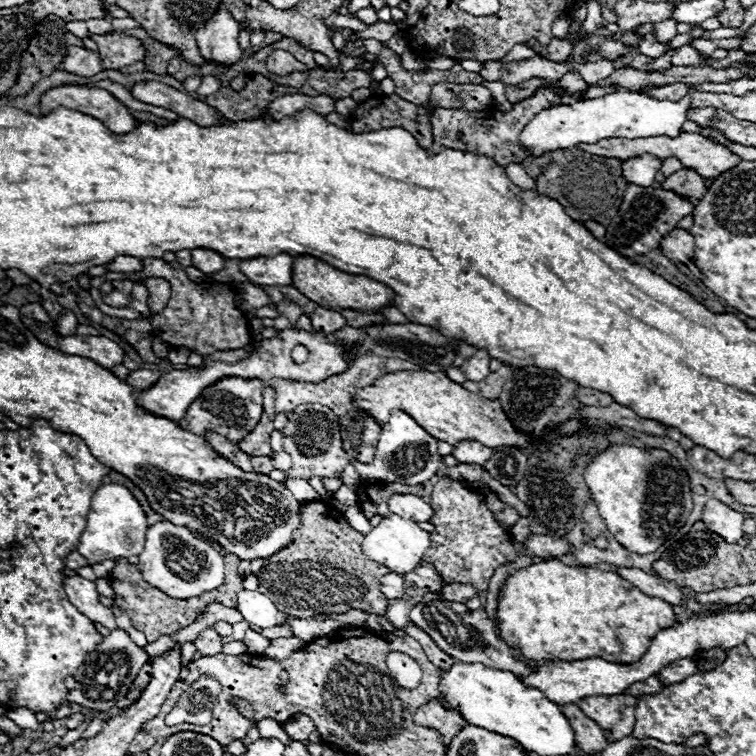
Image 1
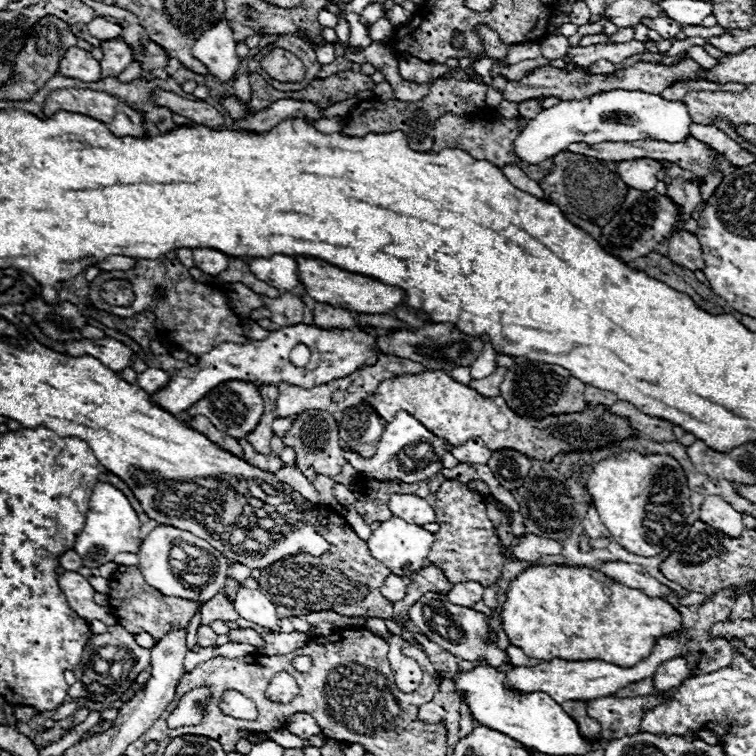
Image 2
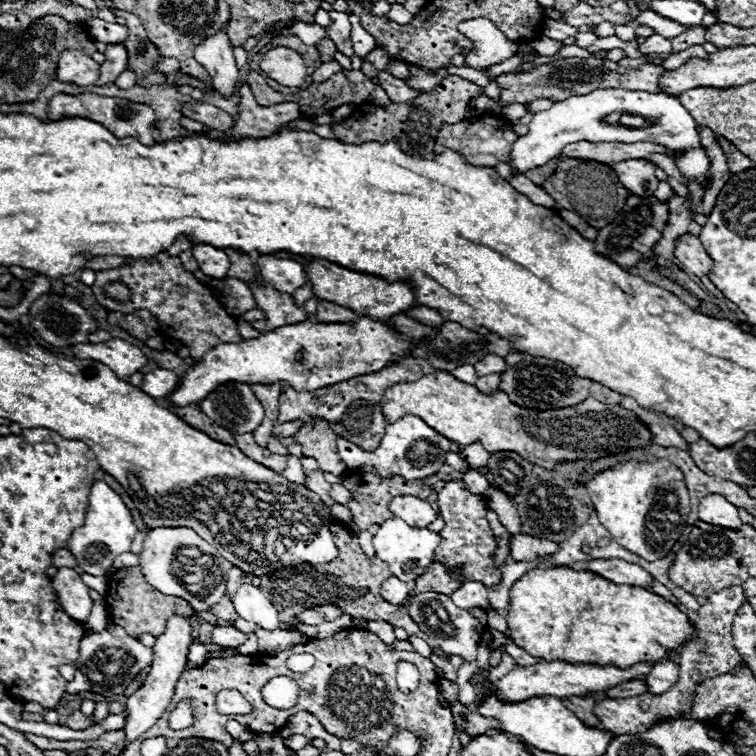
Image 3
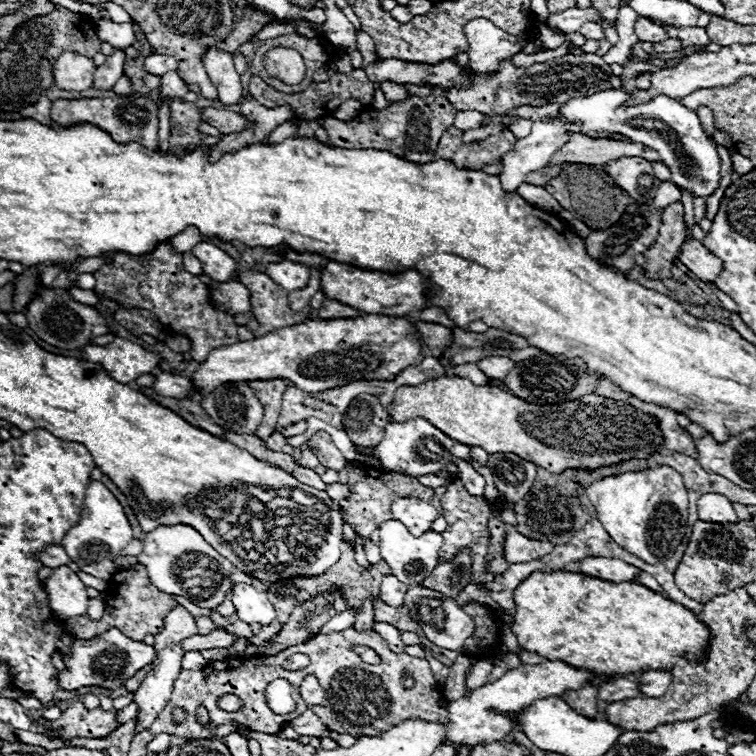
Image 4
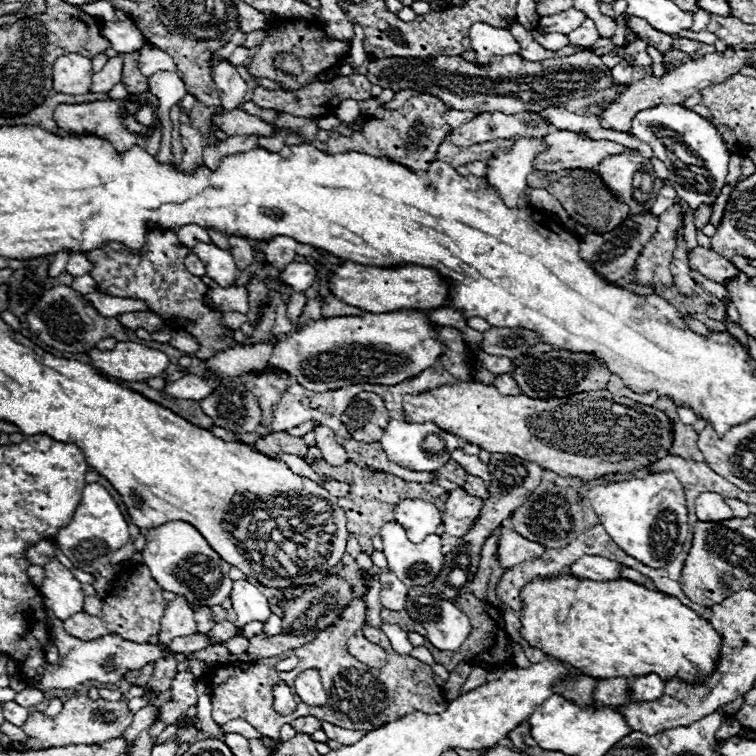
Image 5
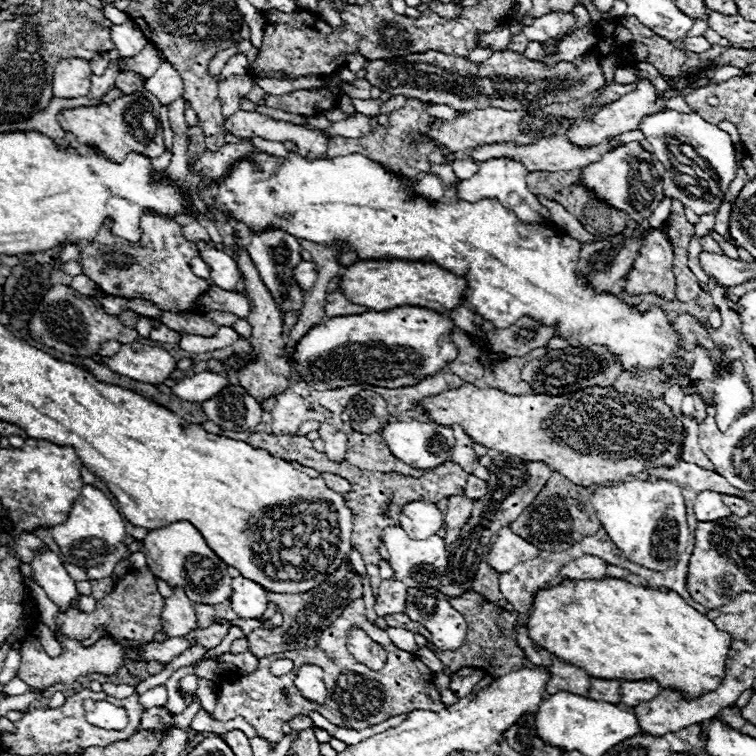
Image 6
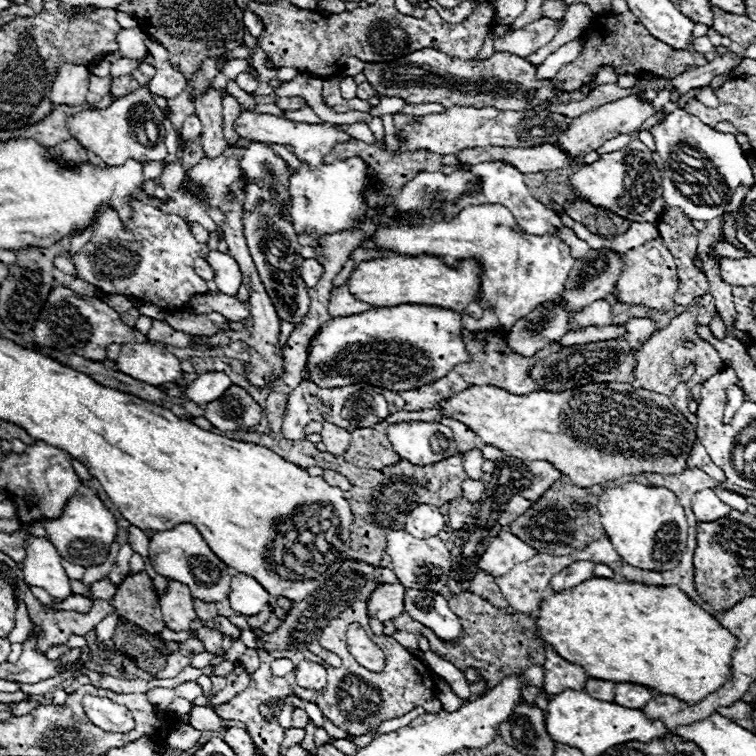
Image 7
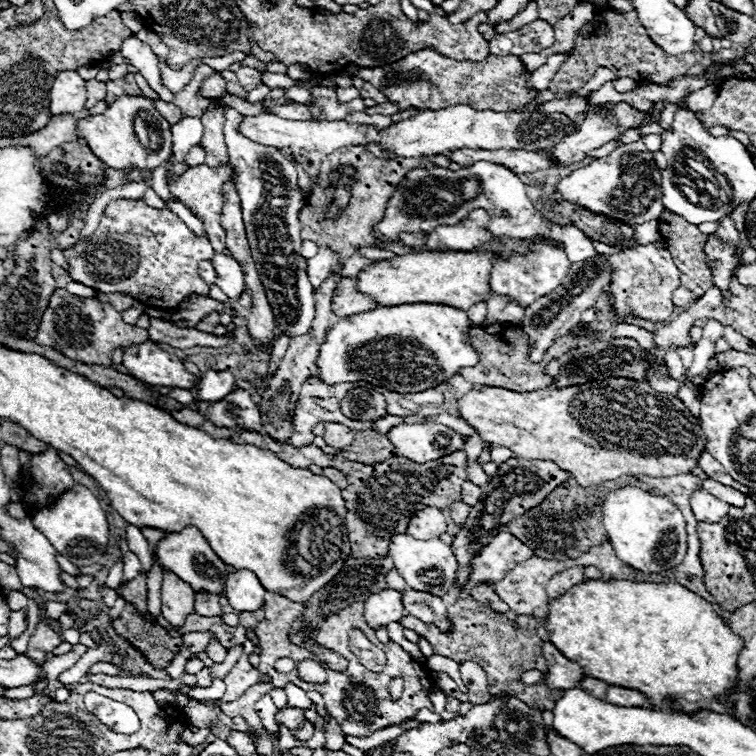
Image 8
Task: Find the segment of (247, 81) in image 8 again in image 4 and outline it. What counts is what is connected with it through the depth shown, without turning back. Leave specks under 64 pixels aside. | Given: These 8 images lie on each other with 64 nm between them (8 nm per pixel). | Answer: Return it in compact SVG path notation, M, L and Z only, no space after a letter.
M206 48L202 64L218 90L218 98L224 104L238 104L244 96L244 86L240 82L240 74L234 68L232 54L216 48Z

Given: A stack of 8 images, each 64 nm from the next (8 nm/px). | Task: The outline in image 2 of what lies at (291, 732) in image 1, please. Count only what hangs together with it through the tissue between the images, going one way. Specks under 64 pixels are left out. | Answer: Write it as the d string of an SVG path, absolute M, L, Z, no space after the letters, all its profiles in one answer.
M298 712L298 714L290 716L290 718L286 720L284 728L286 728L290 734L300 736L302 740L310 738L312 734L320 734L320 728L318 728L316 720L314 720L310 714L304 714L304 712Z

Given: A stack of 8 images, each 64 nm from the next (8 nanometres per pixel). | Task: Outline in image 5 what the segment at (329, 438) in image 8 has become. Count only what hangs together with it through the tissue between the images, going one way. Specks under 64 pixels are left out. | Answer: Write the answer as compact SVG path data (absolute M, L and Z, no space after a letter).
M318 426L318 428L314 430L314 434L316 434L316 448L320 450L322 458L324 458L330 466L338 466L338 464L348 462L346 450L336 444L334 432L332 432L328 426Z

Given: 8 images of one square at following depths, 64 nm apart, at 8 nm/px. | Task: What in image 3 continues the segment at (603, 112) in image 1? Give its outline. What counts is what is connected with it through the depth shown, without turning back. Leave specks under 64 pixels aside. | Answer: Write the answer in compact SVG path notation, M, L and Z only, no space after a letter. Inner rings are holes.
M610 88L610 90L596 90L586 96L572 96L562 102L554 102L550 110L534 114L528 134L520 136L512 146L512 160L510 166L514 172L524 174L530 168L544 166L552 158L558 156L558 152L578 140L590 140L590 142L654 142L664 144L670 150L682 152L674 162L682 170L684 176L704 176L702 184L706 186L706 172L710 168L710 160L700 144L698 126L688 110L680 104L678 98L670 98L666 94L650 94L650 92L638 92L638 90L624 90L622 88ZM622 116L638 116L644 120L642 126L628 126L622 124Z

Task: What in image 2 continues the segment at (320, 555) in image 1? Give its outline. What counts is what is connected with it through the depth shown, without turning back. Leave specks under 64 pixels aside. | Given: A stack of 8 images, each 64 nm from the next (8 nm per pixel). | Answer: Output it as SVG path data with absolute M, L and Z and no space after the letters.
M320 506L316 514L322 518L322 522L318 522L316 526L316 532L322 532L322 536L330 542L330 552L322 554L320 558L310 556L308 552L298 552L270 564L270 568L264 568L258 578L260 592L270 598L280 618L302 618L306 616L306 612L332 610L342 616L360 614L364 618L376 616L390 620L392 602L380 594L380 586L390 574L390 570L368 554L366 542L348 526L348 522L334 508Z

